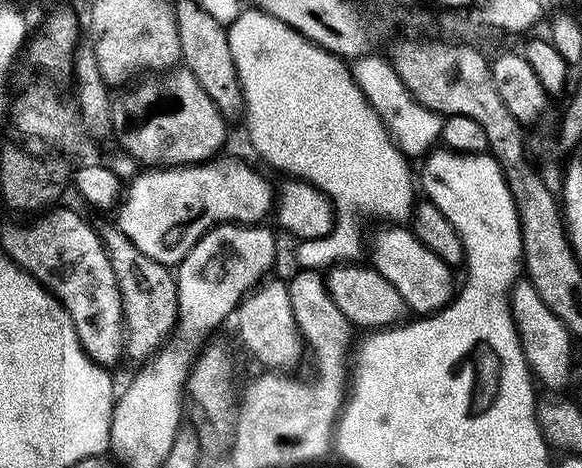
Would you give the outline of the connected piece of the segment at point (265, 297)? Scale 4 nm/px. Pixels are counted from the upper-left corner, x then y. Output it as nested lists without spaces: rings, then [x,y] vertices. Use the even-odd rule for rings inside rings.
[[[266,279],[247,294],[235,311],[237,330],[244,348],[269,370],[286,371],[295,367],[304,353],[304,345],[292,304],[289,302],[287,282]]]

